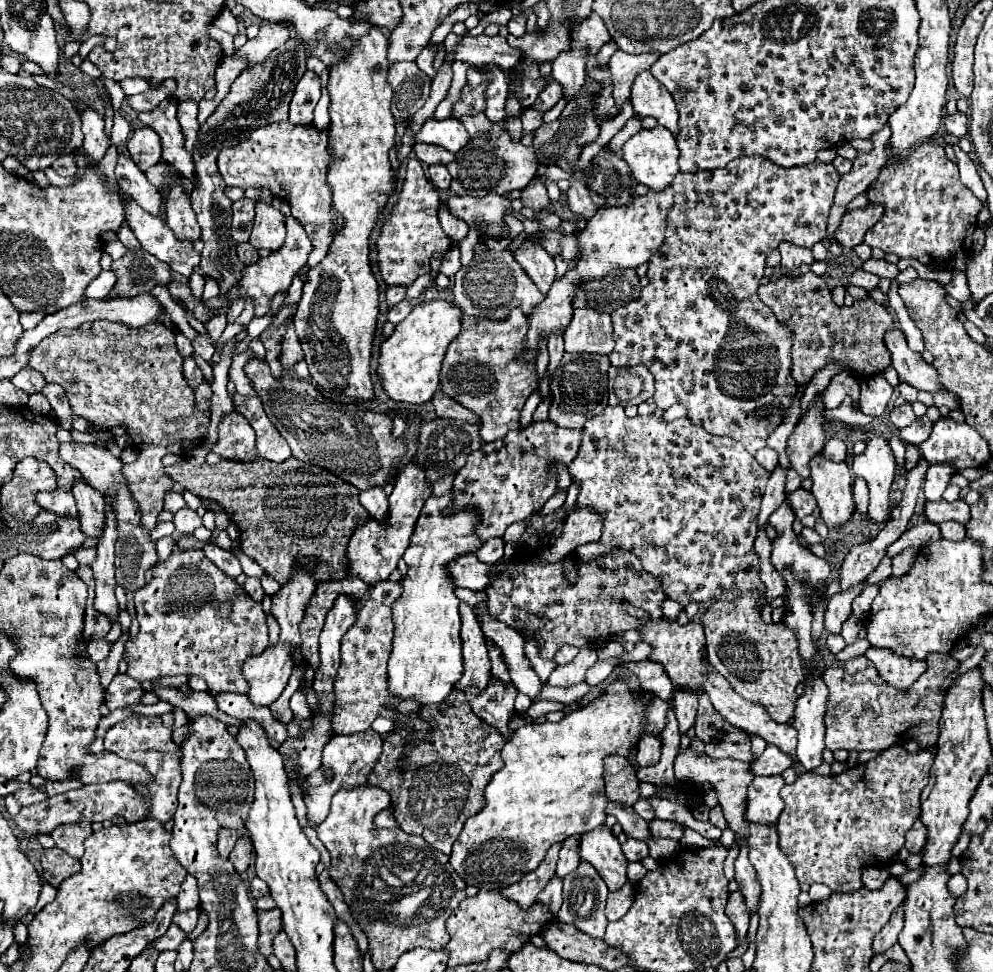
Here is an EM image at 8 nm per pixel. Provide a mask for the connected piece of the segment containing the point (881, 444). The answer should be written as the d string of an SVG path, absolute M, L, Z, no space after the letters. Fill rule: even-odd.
M868 434L864 442L866 450L854 456L852 472L864 478L870 488L870 518L874 518L874 522L886 522L890 518L890 486L896 460L886 438Z

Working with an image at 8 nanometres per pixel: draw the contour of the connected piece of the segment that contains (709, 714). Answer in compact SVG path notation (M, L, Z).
M706 694L700 696L700 708L696 716L696 736L706 744L704 752L710 758L734 758L752 762L754 756L750 752L750 736L718 716L706 698Z

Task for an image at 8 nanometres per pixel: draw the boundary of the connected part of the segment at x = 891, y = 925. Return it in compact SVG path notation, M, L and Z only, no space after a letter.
M898 906L898 908L894 910L894 914L890 916L888 924L886 924L886 926L878 932L878 936L874 938L874 952L880 954L880 952L888 950L892 944L896 944L896 938L898 938L898 934L900 934L902 926L904 926L904 906Z

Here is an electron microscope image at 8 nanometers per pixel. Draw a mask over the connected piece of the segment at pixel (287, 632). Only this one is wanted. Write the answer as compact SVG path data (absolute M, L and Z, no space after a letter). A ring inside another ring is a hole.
M302 562L294 578L288 584L284 584L276 596L272 596L272 616L278 620L282 630L280 642L290 642L290 646L294 646L294 666L302 664L302 652L300 652L302 640L300 640L298 624L304 618L306 602L312 598L316 586L318 584L312 578L310 566Z

